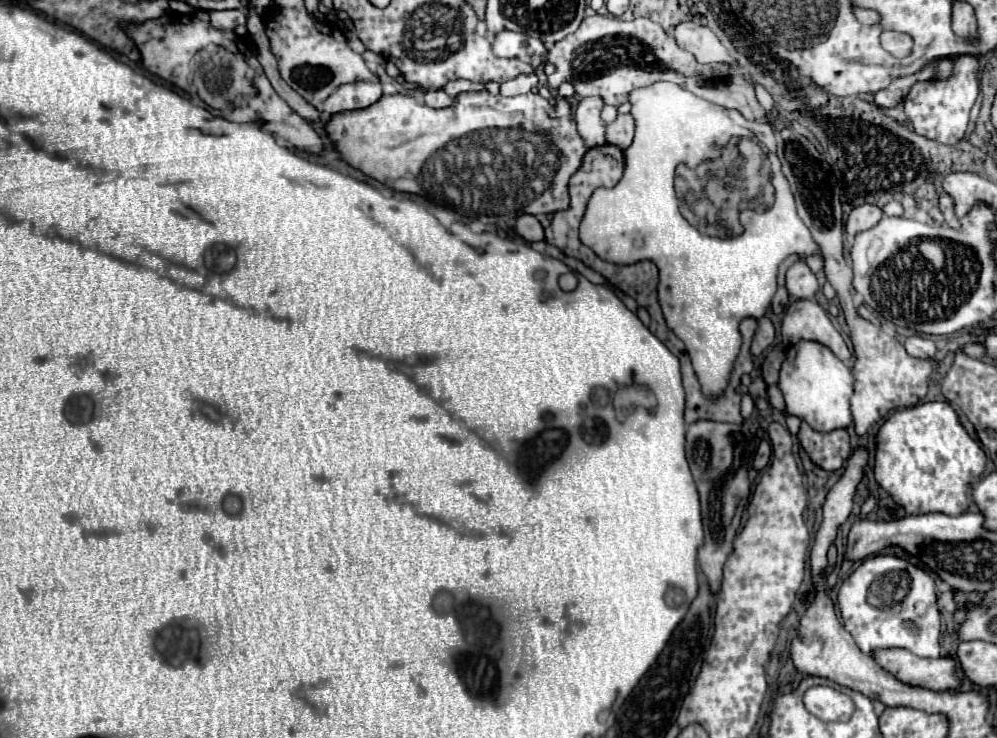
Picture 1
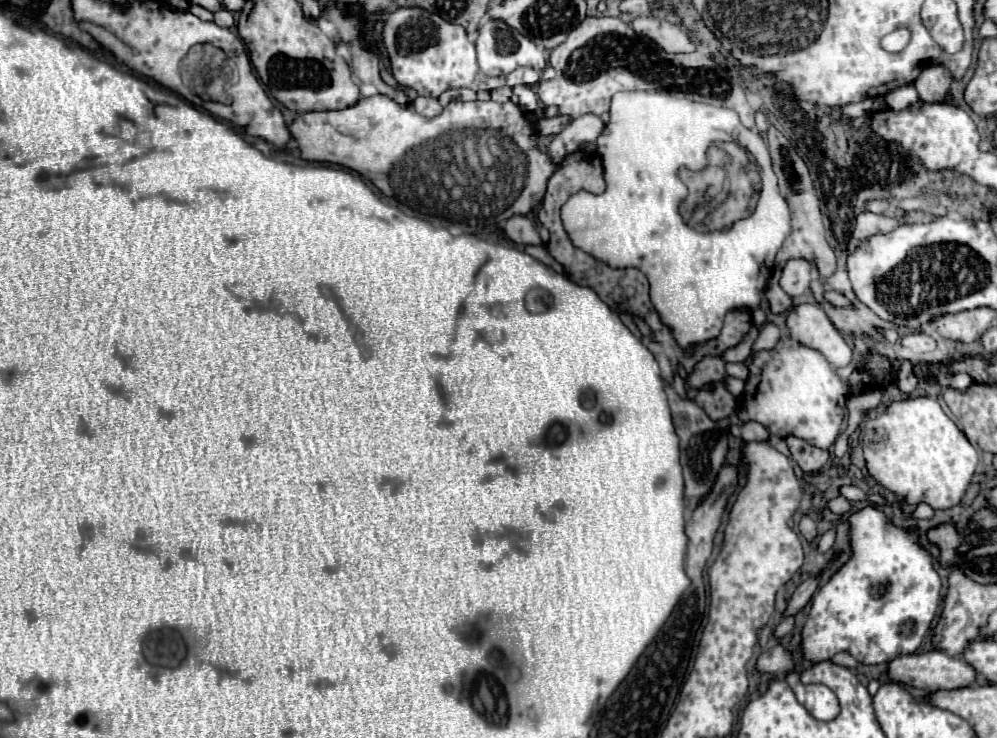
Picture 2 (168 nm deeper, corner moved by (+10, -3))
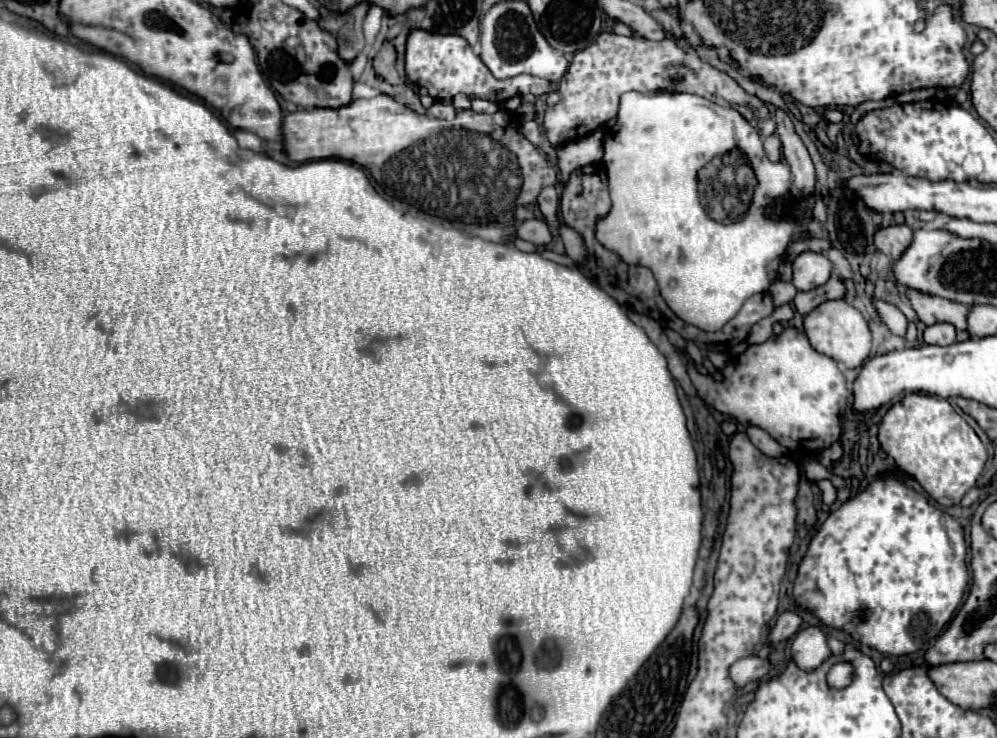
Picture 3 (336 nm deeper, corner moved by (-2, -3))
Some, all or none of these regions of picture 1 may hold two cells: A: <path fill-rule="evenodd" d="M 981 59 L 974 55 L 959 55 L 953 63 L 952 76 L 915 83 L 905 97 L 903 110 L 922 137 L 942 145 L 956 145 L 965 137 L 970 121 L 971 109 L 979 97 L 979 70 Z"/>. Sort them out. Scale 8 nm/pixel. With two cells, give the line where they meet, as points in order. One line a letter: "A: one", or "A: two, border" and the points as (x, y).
A: one

